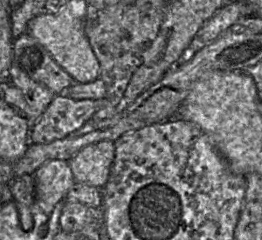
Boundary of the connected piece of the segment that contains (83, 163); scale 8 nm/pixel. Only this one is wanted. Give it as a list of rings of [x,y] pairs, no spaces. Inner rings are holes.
[[[100,141],[84,147],[70,161],[74,181],[102,190],[115,159],[113,141]]]

